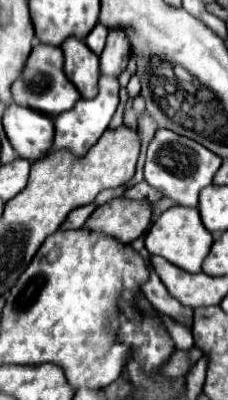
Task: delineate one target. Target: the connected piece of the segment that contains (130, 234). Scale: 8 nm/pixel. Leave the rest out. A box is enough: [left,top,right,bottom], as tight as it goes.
[85,197,153,243]

